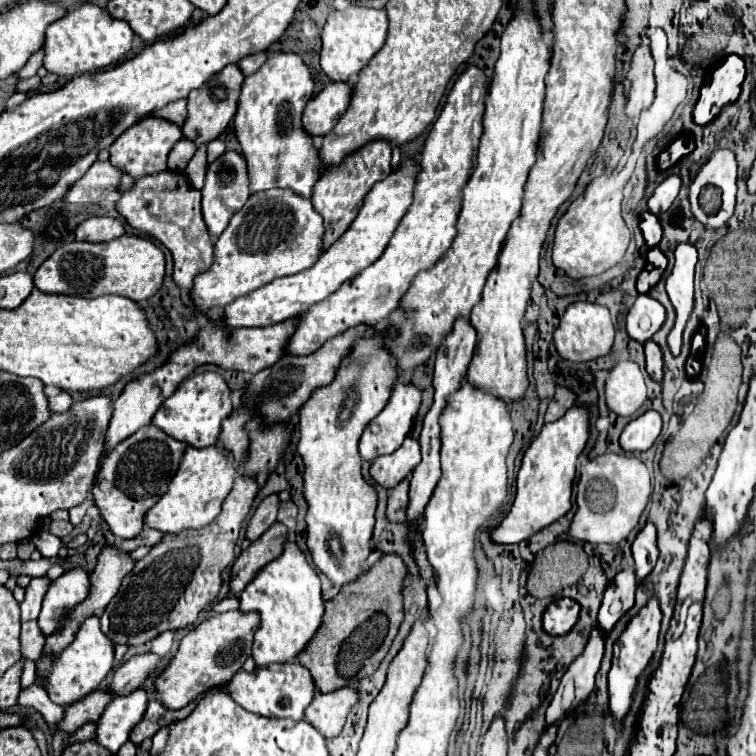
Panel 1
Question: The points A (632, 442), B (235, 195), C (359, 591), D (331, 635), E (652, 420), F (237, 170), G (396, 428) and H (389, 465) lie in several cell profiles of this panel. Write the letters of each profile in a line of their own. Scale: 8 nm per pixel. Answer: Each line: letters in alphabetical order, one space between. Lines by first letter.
A E
B F
C D
G
H

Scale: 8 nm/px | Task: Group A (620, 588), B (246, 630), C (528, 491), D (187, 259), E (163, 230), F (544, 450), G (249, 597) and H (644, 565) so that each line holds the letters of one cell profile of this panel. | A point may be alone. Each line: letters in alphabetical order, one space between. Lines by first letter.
A
B
C F
D E
G
H

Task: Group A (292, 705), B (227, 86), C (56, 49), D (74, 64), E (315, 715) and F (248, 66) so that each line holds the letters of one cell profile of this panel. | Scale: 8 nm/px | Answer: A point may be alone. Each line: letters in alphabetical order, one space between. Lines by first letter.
A
B
C D
E
F

